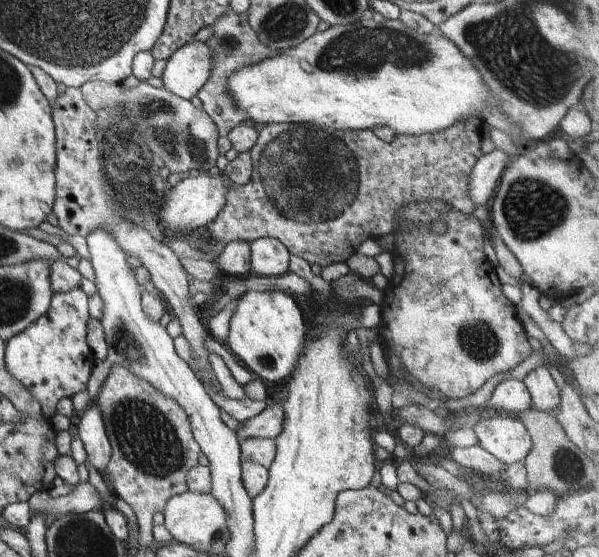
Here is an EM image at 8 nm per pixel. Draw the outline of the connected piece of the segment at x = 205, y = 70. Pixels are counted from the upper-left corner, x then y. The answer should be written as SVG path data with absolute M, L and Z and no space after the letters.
M193 40L167 59L162 74L164 89L191 101L208 81L215 66L215 51L206 43Z

